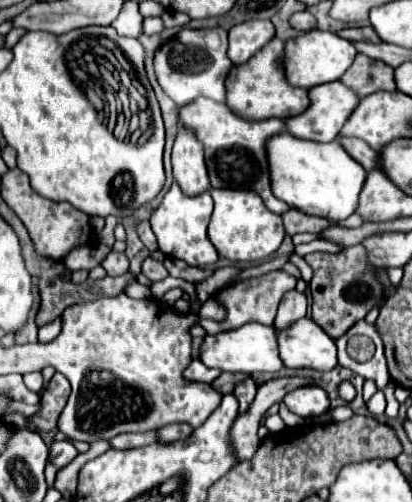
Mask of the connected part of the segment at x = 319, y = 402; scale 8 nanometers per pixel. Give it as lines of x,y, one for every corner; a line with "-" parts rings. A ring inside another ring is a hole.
301,386
283,398
285,406
301,418
317,418
329,410
327,392
319,386

